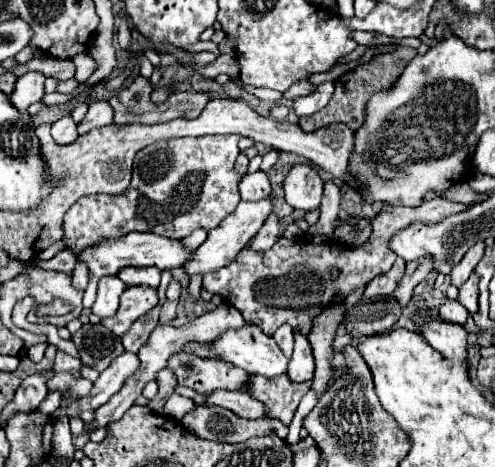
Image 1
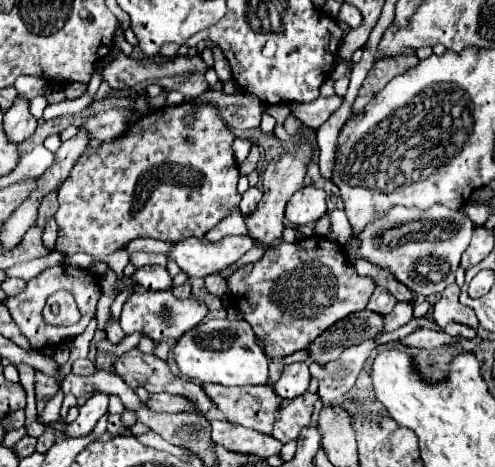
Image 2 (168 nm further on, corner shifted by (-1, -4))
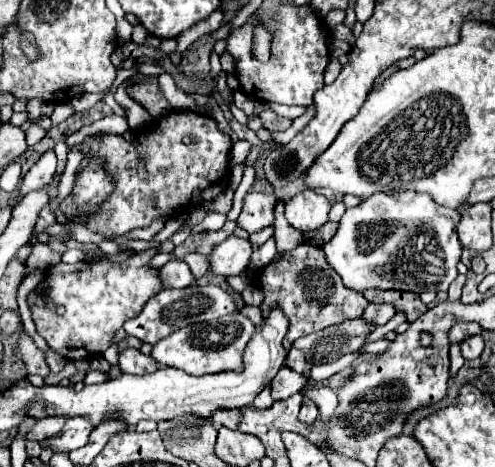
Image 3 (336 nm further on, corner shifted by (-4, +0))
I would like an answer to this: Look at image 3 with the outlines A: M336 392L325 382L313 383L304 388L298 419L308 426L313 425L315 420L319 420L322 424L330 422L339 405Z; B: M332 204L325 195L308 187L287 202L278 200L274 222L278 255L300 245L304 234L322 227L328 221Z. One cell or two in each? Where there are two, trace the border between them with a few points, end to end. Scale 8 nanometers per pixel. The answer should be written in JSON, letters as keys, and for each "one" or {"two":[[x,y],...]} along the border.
{"A":{"two":[[303,397],[308,397],[314,403],[318,410],[318,419]]},"B":{"two":[[284,202],[284,217],[303,234]]}}

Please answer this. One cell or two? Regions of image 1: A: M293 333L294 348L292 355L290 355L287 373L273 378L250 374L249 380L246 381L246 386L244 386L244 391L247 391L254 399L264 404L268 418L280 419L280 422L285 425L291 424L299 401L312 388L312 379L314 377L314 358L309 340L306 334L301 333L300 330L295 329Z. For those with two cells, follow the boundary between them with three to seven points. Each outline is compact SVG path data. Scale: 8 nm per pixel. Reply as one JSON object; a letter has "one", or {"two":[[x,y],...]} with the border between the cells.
{"A":{"two":[[286,373],[290,379],[296,382],[311,381]]}}

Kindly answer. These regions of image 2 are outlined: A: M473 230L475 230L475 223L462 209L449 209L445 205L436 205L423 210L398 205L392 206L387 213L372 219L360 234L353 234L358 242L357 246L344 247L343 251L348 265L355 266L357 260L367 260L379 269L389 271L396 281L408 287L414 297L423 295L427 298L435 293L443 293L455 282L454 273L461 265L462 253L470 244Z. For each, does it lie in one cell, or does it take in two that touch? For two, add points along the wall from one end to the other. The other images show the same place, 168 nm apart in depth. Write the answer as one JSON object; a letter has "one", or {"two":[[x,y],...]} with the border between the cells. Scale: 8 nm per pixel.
{"A":"one"}

